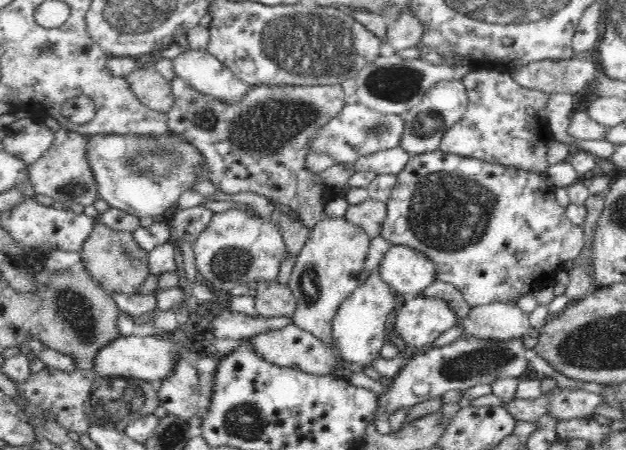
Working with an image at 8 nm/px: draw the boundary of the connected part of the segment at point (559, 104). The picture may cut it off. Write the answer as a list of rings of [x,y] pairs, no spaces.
[[[568,93],[550,94],[546,117],[553,138],[558,142],[566,142],[570,126],[570,114],[574,111],[573,95]]]

